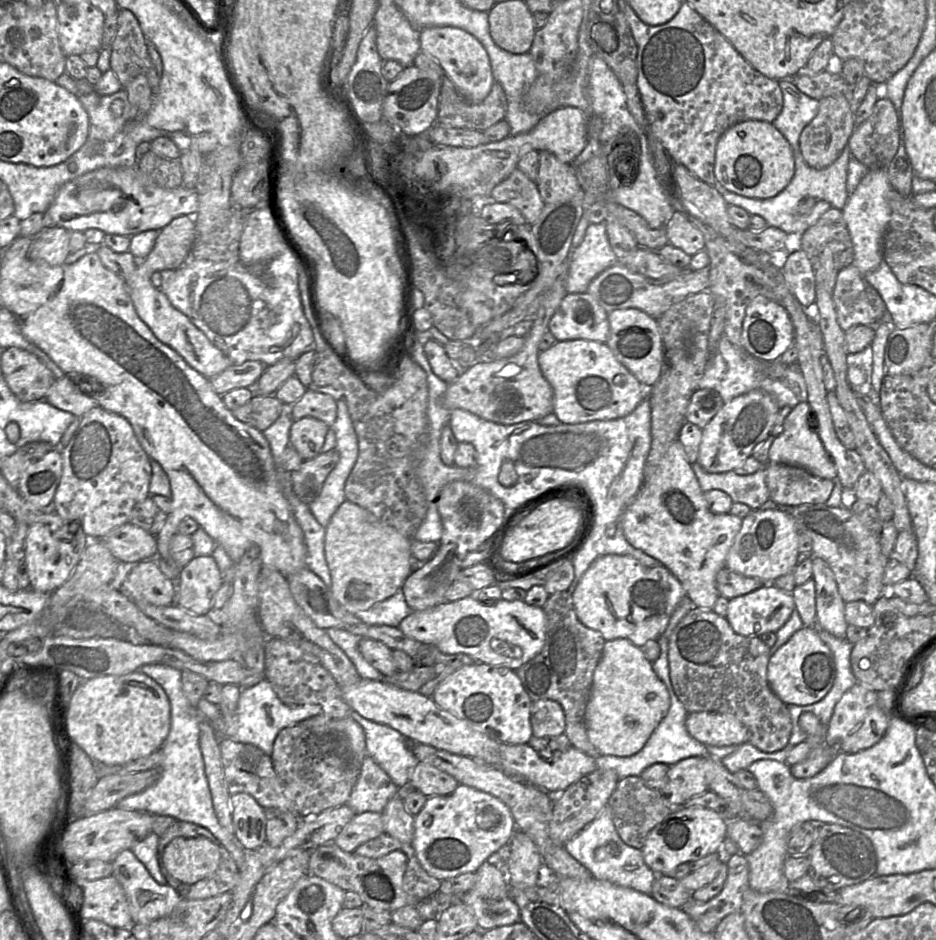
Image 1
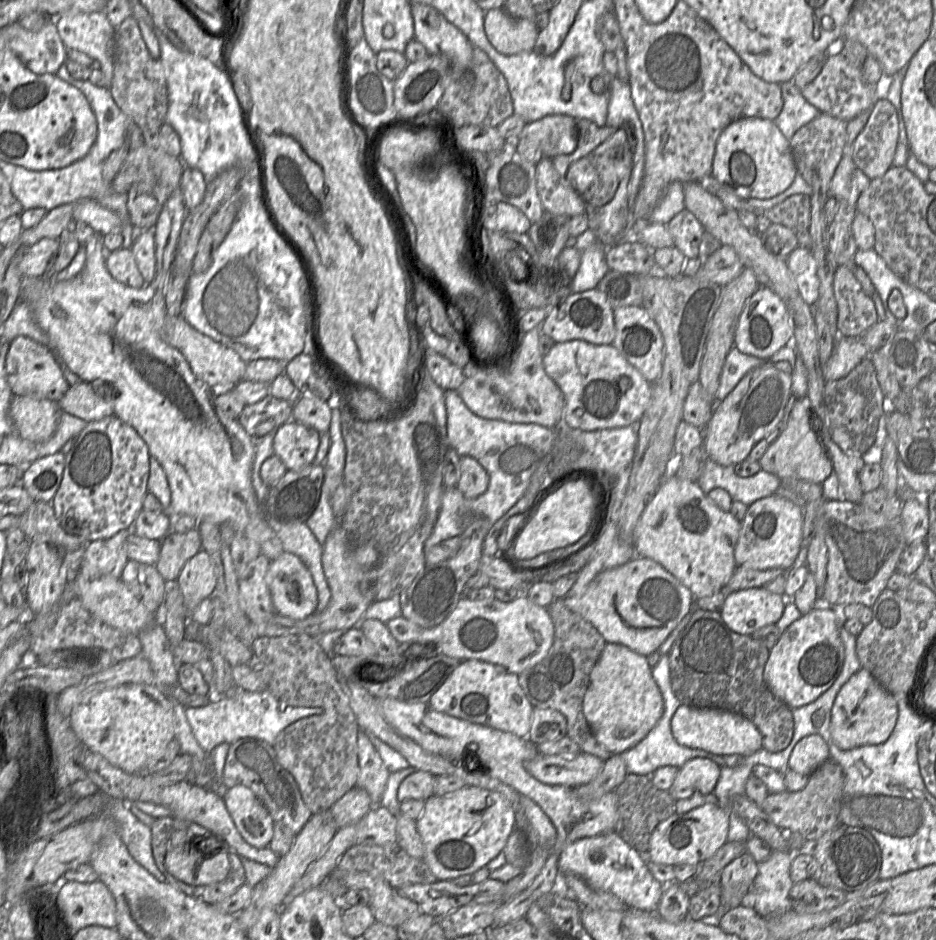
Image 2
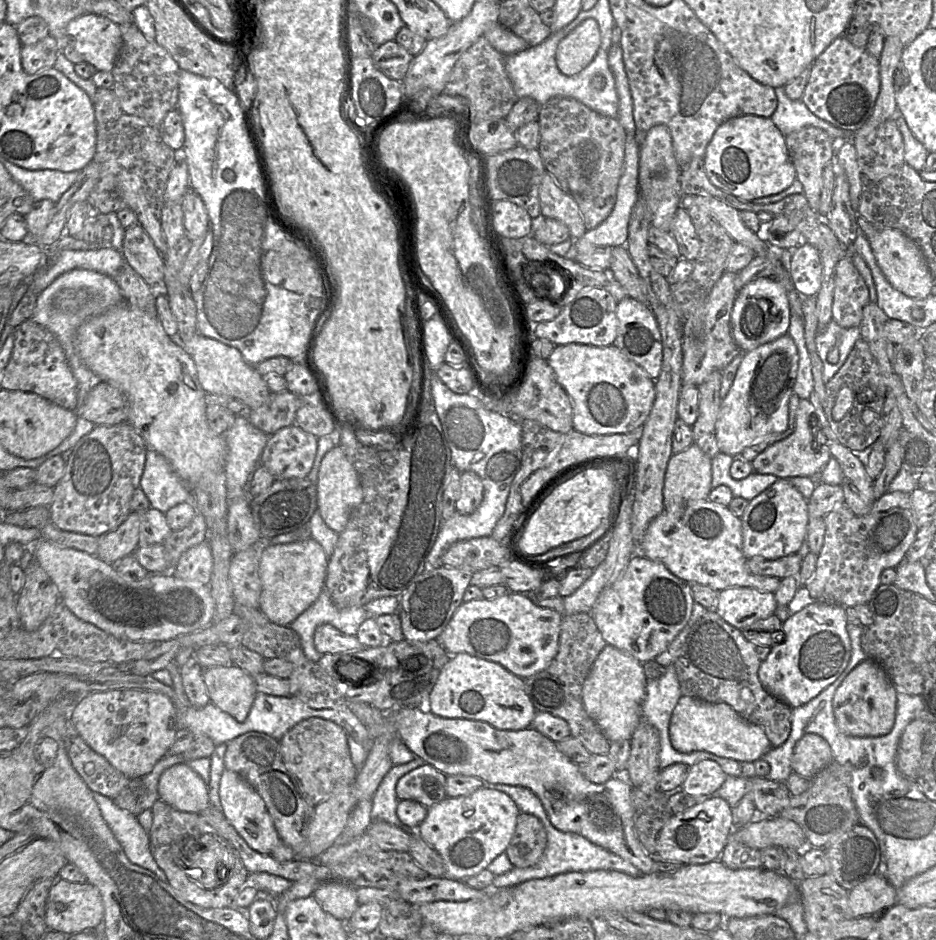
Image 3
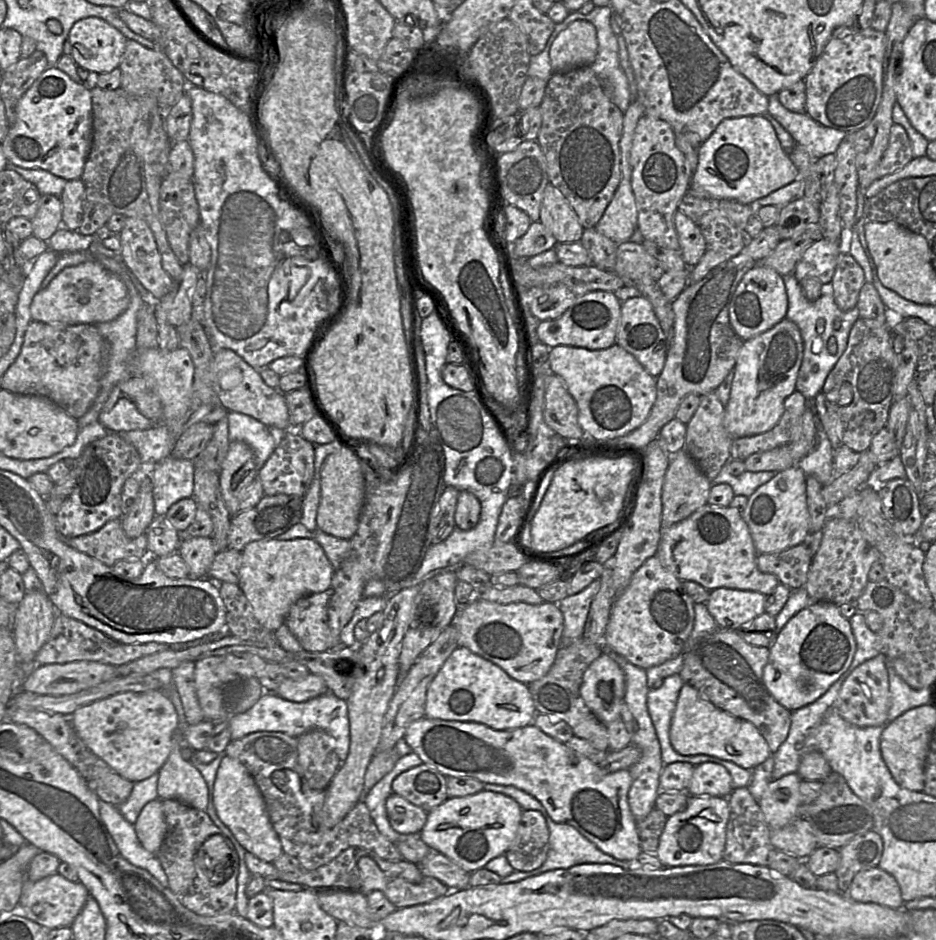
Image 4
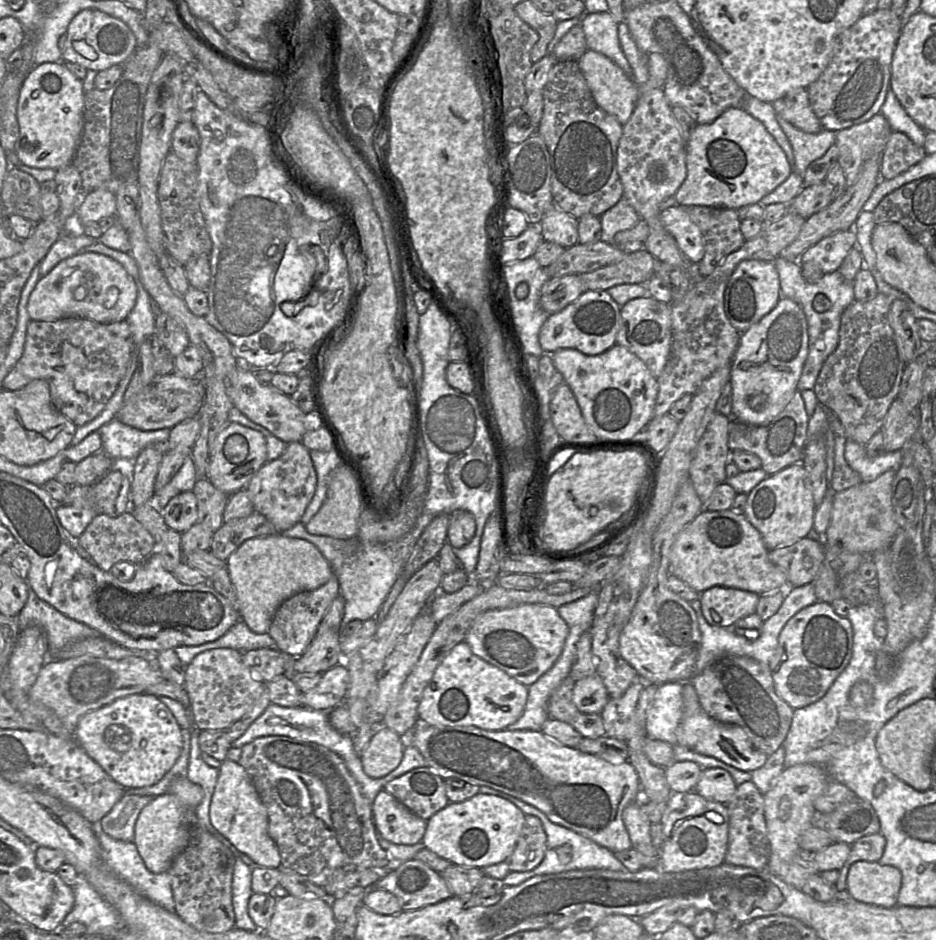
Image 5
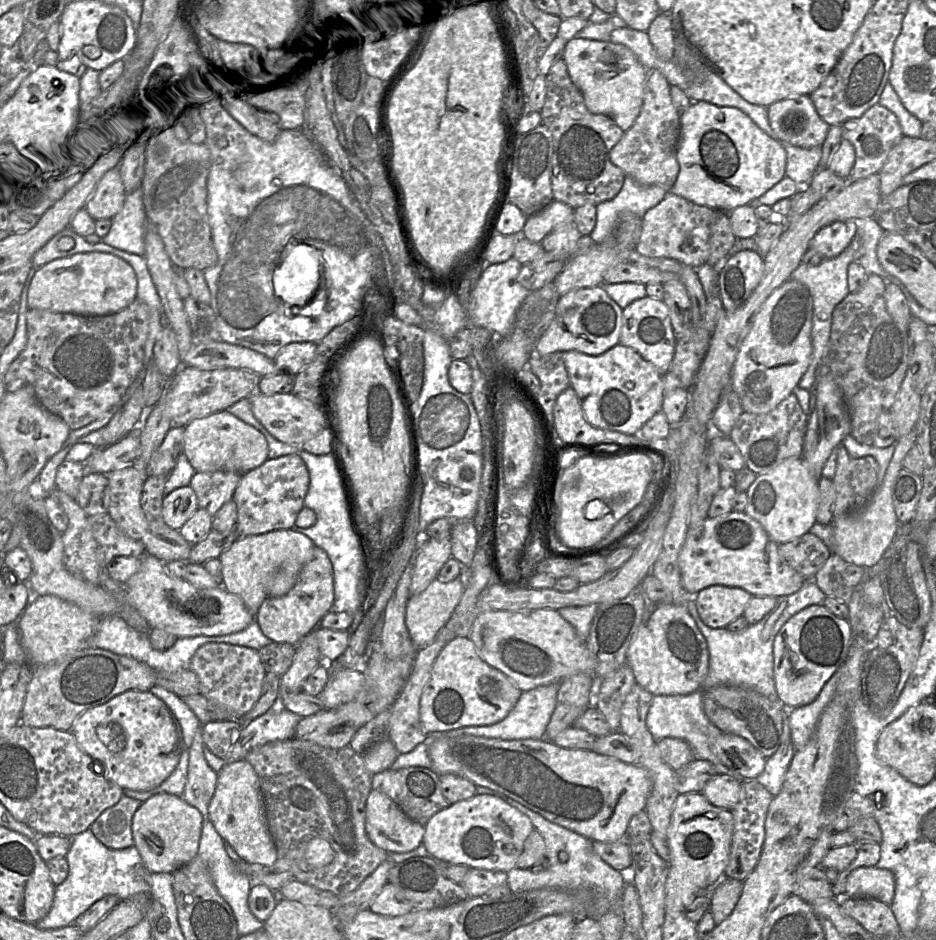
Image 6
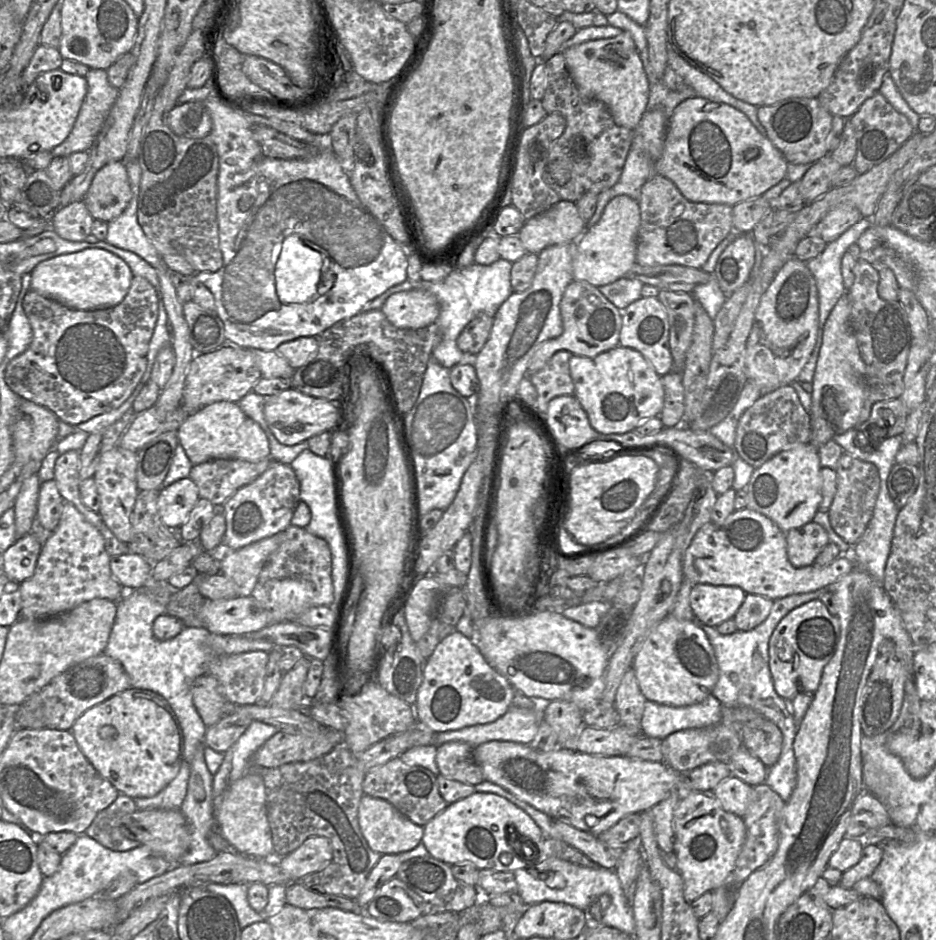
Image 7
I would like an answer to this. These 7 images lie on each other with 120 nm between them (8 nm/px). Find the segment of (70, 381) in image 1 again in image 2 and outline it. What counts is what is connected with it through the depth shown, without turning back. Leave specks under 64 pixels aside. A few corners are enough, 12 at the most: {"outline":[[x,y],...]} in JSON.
{"outline":[[95,384],[70,386],[60,409],[89,423],[114,415]]}

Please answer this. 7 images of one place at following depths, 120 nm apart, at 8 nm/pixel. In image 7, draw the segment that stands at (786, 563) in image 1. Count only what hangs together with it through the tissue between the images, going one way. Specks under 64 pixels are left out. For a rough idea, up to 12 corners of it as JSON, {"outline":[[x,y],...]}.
{"outline":[[818,448],[777,453],[754,470],[747,508],[785,534],[821,503]]}

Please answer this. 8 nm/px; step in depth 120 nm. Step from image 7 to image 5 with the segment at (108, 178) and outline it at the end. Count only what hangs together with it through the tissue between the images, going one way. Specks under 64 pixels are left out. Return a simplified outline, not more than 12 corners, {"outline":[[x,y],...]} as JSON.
{"outline":[[105,189],[84,195],[81,225],[116,216],[116,195]]}

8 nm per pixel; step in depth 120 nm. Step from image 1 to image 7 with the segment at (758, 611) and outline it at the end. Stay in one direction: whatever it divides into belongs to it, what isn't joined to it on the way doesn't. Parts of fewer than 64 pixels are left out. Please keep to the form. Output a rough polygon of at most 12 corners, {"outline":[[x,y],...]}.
{"outline":[[695,584],[689,604],[703,624],[734,618],[746,593]]}

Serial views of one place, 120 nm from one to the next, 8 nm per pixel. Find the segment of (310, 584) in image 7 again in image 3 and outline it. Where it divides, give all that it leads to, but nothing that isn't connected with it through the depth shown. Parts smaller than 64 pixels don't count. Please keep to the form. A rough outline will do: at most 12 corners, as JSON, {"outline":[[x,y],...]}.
{"outline":[[330,624],[314,632],[320,654],[358,651],[364,648],[356,636]]}

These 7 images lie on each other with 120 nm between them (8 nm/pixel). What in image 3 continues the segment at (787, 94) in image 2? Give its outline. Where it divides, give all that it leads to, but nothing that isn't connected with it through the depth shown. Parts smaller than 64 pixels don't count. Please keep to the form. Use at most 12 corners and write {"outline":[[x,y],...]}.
{"outline":[[774,88],[778,105],[771,120],[785,137],[809,126],[833,140],[854,132],[817,117],[802,100],[791,100]]}

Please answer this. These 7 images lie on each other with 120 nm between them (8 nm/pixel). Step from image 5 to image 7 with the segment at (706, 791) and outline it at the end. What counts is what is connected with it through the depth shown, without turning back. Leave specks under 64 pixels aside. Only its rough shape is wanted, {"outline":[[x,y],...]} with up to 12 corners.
{"outline":[[730,775],[712,790],[724,810],[743,818],[751,785]]}

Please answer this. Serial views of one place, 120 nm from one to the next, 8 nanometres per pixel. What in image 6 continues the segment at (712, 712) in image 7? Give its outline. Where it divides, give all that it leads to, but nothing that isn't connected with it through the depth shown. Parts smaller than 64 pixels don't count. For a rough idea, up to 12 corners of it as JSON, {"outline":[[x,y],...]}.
{"outline":[[704,690],[654,695],[646,726],[655,741],[686,741],[717,774],[747,781],[713,751],[721,731],[702,706]]}

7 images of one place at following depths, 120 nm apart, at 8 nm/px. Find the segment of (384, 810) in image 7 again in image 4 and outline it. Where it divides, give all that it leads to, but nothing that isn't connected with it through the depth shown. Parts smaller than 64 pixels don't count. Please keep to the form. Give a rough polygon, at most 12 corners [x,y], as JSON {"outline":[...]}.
{"outline":[[396,793],[387,798],[392,828],[419,835],[428,812]]}

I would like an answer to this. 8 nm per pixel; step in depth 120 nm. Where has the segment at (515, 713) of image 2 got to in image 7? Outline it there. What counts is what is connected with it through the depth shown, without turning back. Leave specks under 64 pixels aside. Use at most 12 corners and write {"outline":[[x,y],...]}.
{"outline":[[454,631],[426,660],[416,720],[487,724],[515,688]]}

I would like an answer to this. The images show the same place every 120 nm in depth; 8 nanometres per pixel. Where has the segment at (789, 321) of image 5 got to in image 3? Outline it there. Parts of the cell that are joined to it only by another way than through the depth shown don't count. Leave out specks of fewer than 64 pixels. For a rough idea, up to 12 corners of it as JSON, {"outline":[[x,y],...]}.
{"outline":[[789,334],[743,352],[721,402],[720,453],[787,429],[798,350]]}

